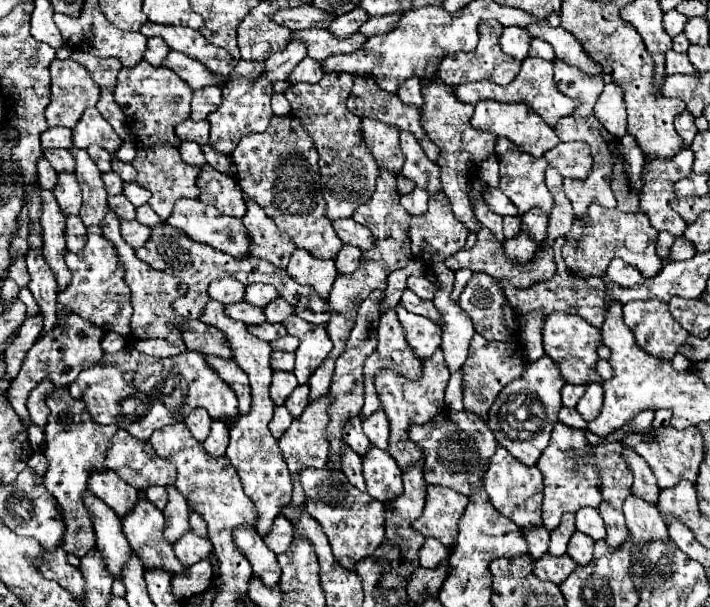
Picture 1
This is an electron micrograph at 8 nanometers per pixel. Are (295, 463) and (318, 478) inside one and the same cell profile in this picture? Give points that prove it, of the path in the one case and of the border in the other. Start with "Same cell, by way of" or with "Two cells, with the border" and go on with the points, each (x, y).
Two cells, with the border (302, 507), (305, 501), (305, 495), (304, 490), (301, 488), (298, 479), (298, 473), (302, 469), (308, 467), (321, 469), (327, 466)

